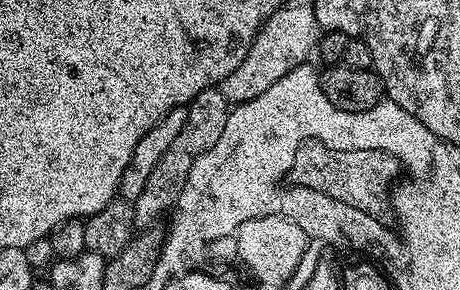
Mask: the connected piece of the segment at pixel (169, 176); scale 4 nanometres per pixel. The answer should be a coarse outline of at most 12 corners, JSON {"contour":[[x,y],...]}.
{"contour":[[200,92],[188,120],[133,199],[135,227],[153,227],[188,172],[223,135],[231,103]]}

